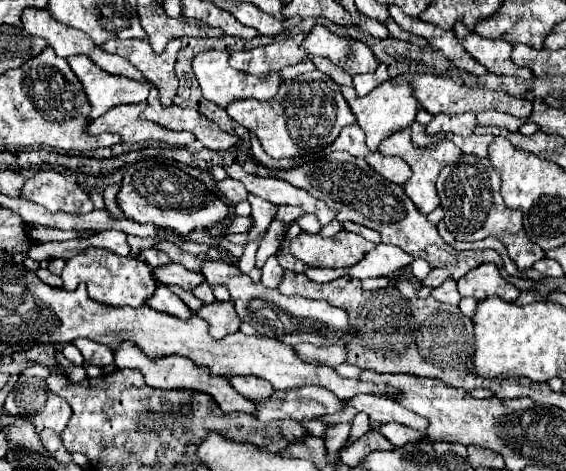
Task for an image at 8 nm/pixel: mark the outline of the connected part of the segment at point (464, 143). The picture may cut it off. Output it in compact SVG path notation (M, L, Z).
M445 135L449 137L463 153L471 153L477 157L485 157L489 145L493 143L493 135L469 135L469 137L461 137L461 135Z

